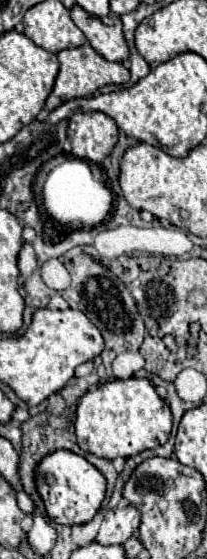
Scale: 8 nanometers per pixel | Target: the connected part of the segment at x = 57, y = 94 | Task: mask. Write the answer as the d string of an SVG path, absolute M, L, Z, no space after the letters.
M90 44L60 50L56 56L58 56L58 62L60 62L60 70L58 70L54 88L52 88L52 92L50 92L48 100L46 100L46 106L44 106L48 112L52 112L56 106L64 104L68 100L90 96L92 92L96 92L98 88L102 88L106 84L126 84L130 80L130 72L128 72L128 68L124 64L108 62Z

